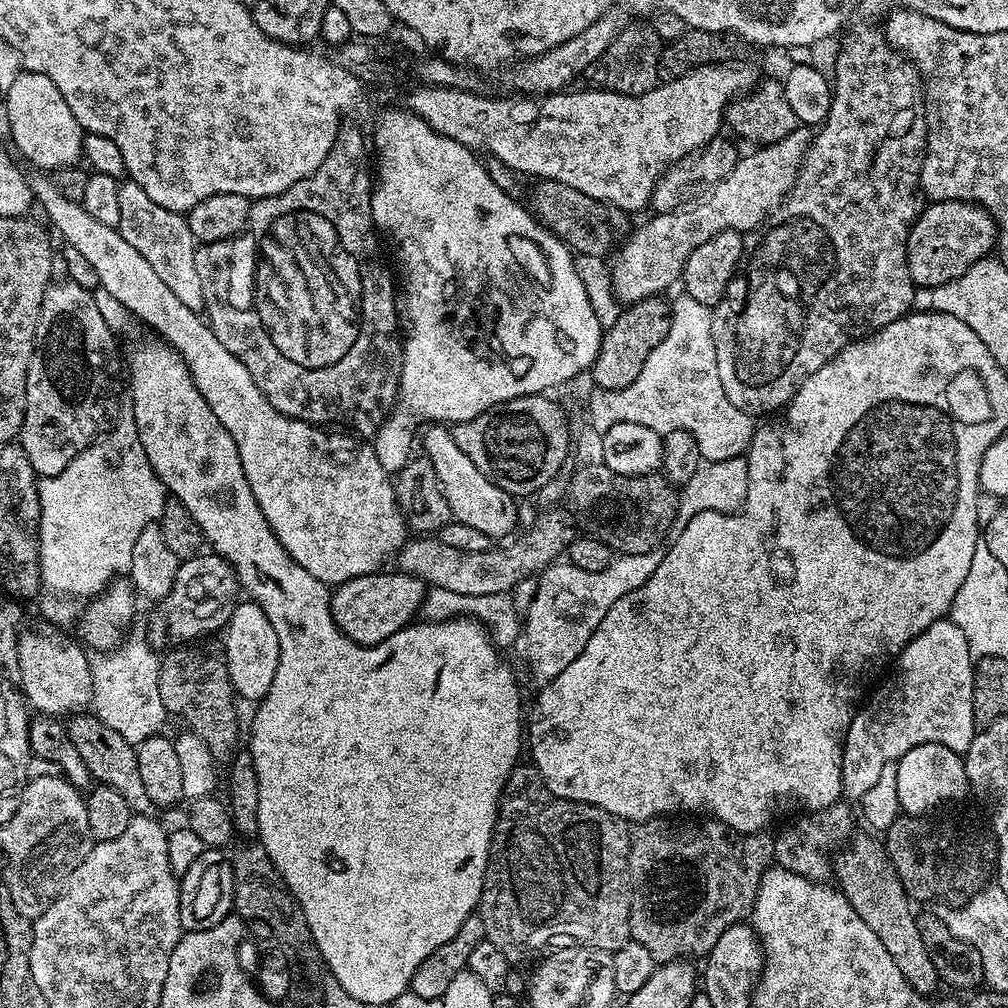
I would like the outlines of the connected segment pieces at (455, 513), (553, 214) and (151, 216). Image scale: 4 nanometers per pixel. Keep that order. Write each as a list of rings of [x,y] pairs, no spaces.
[[[428,426],[424,432],[423,455],[434,466],[438,474],[440,489],[452,511],[452,520],[462,522],[466,526],[474,526],[474,530],[482,530],[482,534],[493,538],[513,535],[512,527],[516,524],[517,501],[502,486],[498,486],[462,450],[458,450],[458,442],[454,442],[451,431],[444,426]]]
[[[537,179],[533,184],[536,185],[532,188],[531,211],[540,223],[551,228],[553,234],[563,244],[567,244],[573,253],[604,256],[608,251],[611,253],[629,235],[629,213],[623,212],[618,206],[607,204],[598,198],[590,198],[579,190],[574,190],[574,186],[566,186],[562,182]]]
[[[131,182],[121,183],[118,203],[122,213],[119,227],[122,238],[126,238],[126,242],[130,242],[130,246],[134,246],[134,250],[138,250],[138,254],[150,262],[158,278],[162,278],[162,282],[166,282],[166,286],[170,286],[170,291],[178,297],[178,302],[190,306],[190,310],[200,312],[204,308],[204,295],[198,269],[194,267],[198,243],[185,217],[174,210],[166,210],[166,206],[158,206],[158,202],[148,197],[142,186]]]

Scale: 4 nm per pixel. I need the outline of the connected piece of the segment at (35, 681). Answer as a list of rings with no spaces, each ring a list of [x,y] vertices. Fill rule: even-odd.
[[[44,627],[48,628],[40,628],[37,632],[21,631],[16,641],[16,657],[20,671],[18,683],[21,692],[24,693],[27,707],[33,713],[49,718],[67,718],[73,714],[83,713],[92,703],[92,661],[89,653],[84,653],[85,649],[79,643],[76,645],[70,640],[64,641],[52,629],[55,627]]]

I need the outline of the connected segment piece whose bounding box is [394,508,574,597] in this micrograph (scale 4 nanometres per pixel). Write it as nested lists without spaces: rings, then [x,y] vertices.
[[[559,509],[543,511],[540,517],[522,536],[517,535],[505,549],[493,546],[486,551],[460,551],[439,540],[436,536],[416,536],[410,538],[396,553],[394,561],[395,567],[408,576],[418,577],[431,587],[453,591],[454,594],[469,595],[477,597],[485,594],[511,593],[513,587],[520,583],[524,574],[539,573],[547,569],[550,562],[559,555],[563,555],[564,549],[571,542],[574,532],[570,530],[569,518]]]

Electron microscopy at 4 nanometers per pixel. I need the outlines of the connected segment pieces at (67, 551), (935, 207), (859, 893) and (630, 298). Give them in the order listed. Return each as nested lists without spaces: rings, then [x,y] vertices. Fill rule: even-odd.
[[[124,414],[119,417],[109,427],[108,431],[103,433],[95,442],[88,445],[84,451],[79,452],[57,476],[45,476],[39,481],[40,490],[40,531],[38,539],[40,542],[40,583],[49,593],[59,594],[64,598],[73,598],[72,596],[84,596],[83,598],[92,598],[104,591],[113,580],[123,577],[130,566],[130,558],[134,554],[134,541],[138,539],[138,534],[146,528],[148,524],[155,524],[159,521],[164,501],[166,499],[166,489],[154,474],[150,462],[146,458],[146,450],[142,450],[142,442],[136,433],[136,423],[130,414]]]
[[[937,200],[921,211],[908,232],[906,262],[917,288],[942,286],[970,270],[974,262],[985,259],[997,247],[996,220],[980,204],[965,200]]]
[[[857,835],[851,841],[852,852],[844,856],[844,865],[835,869],[834,878],[839,891],[854,906],[854,914],[878,934],[882,946],[890,950],[890,958],[898,962],[898,970],[910,982],[910,986],[922,996],[931,997],[936,984],[941,983],[940,975],[934,970],[934,962],[926,954],[926,945],[918,934],[916,925],[917,913],[912,912],[913,901],[906,894],[894,866],[888,861],[888,854],[884,851],[884,845],[879,839],[872,836],[864,837]],[[840,883],[840,884],[839,884]]]
[[[803,131],[791,132],[778,142],[757,147],[749,156],[741,155],[734,170],[695,202],[677,208],[675,212],[653,215],[653,220],[646,221],[637,232],[635,229],[619,245],[616,261],[612,264],[612,292],[621,300],[621,305],[636,304],[647,296],[661,295],[665,291],[663,288],[670,287],[675,280],[677,283],[684,275],[686,258],[690,258],[702,242],[710,242],[714,234],[731,228],[741,234],[748,234],[751,228],[759,229],[765,223],[764,215],[785,203],[796,175],[800,173],[810,143],[809,133]]]

